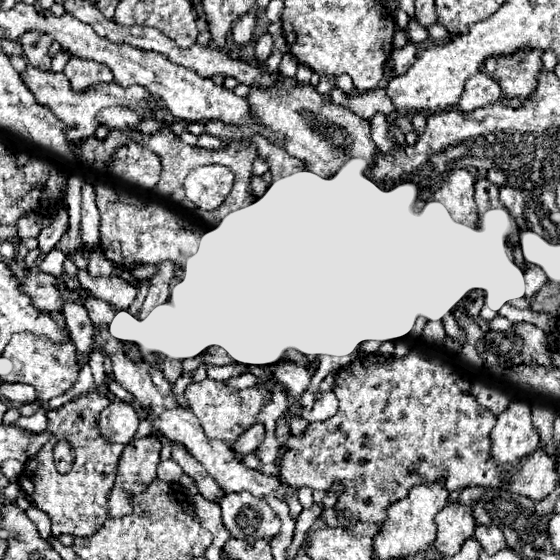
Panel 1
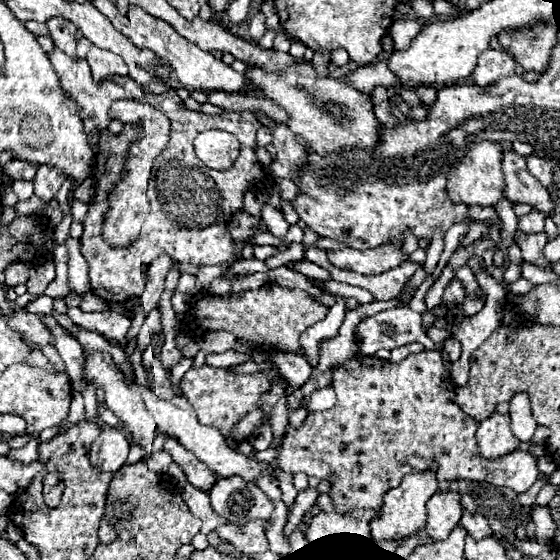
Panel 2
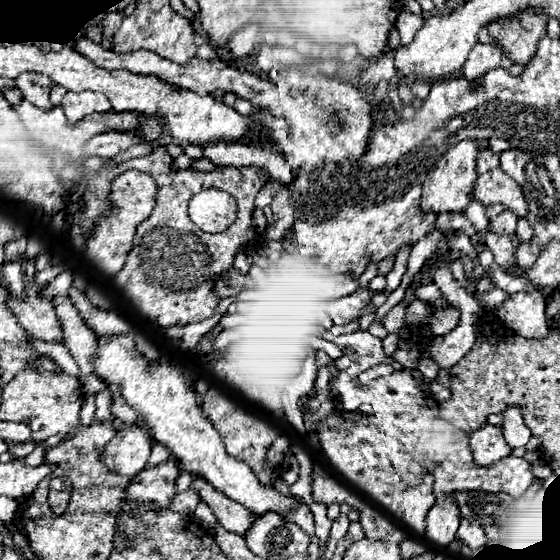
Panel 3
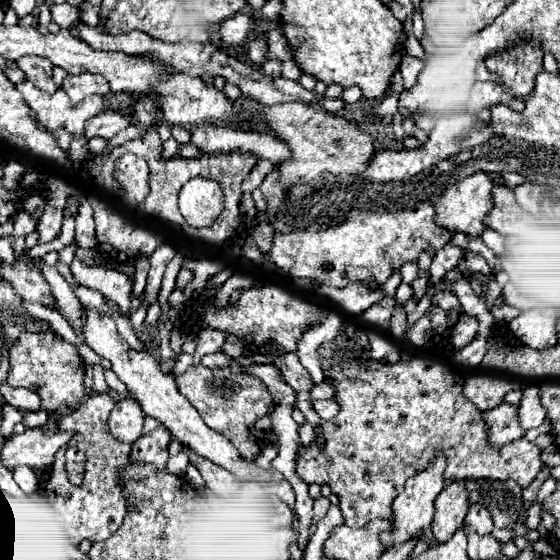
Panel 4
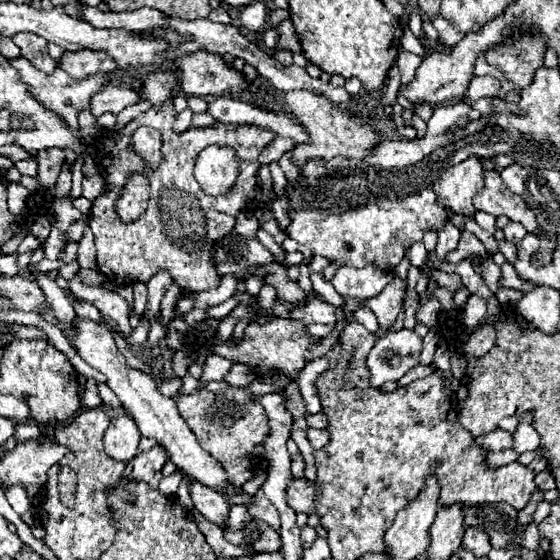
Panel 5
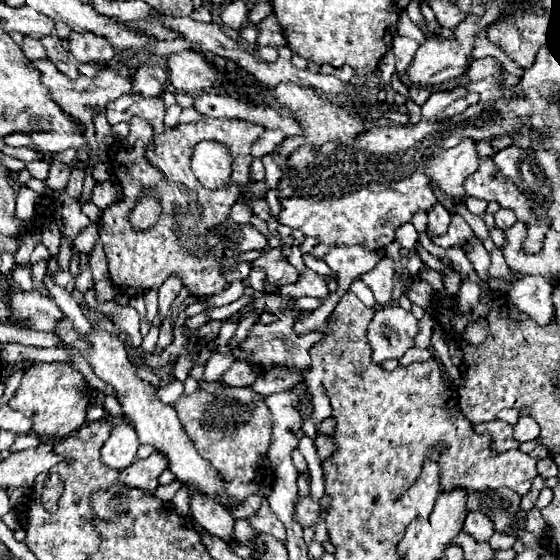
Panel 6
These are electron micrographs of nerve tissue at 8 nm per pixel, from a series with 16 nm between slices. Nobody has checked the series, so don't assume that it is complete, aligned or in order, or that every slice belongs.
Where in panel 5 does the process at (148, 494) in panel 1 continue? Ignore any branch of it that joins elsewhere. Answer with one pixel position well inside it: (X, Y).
(152, 537)

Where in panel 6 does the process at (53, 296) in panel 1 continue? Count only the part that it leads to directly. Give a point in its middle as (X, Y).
(43, 313)

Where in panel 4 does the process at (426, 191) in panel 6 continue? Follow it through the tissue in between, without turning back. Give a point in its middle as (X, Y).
(345, 228)

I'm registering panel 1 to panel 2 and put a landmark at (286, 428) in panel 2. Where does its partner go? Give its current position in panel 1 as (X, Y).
(289, 441)

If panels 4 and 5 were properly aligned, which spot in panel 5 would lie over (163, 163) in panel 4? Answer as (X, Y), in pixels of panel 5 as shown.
(179, 131)

